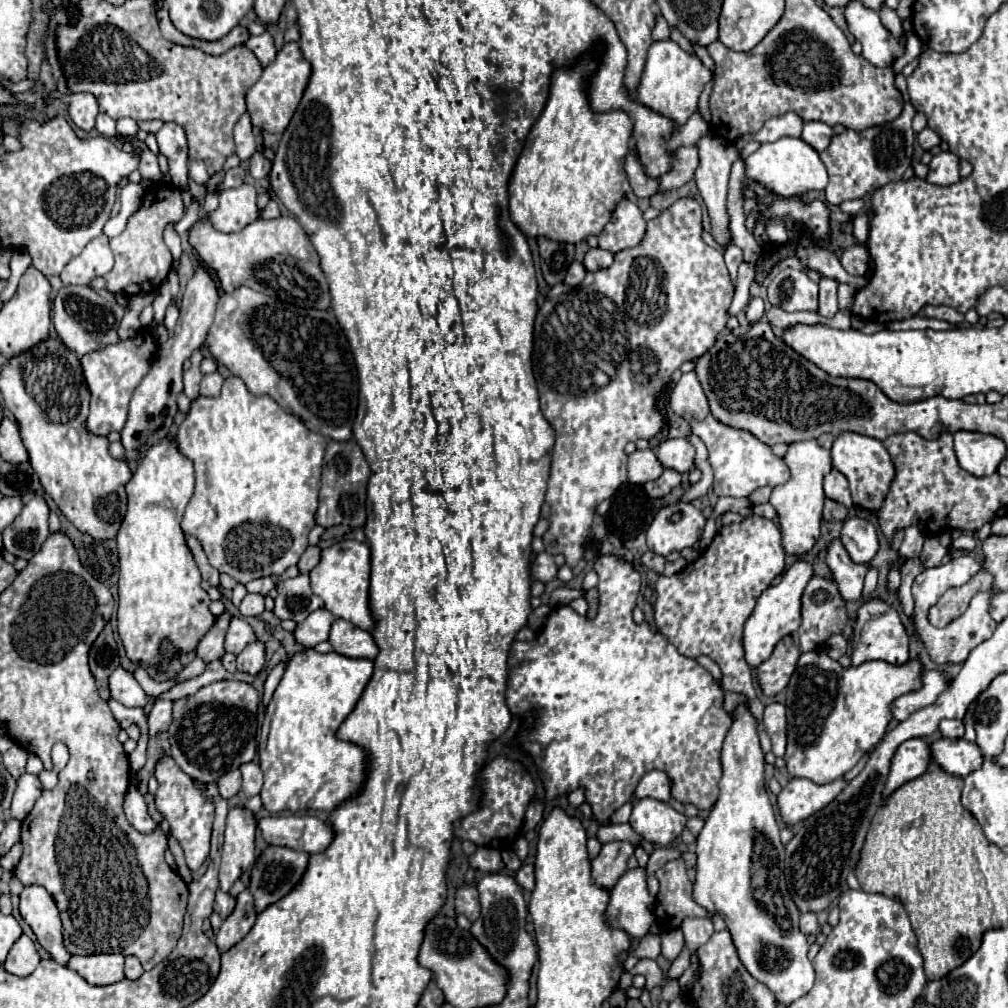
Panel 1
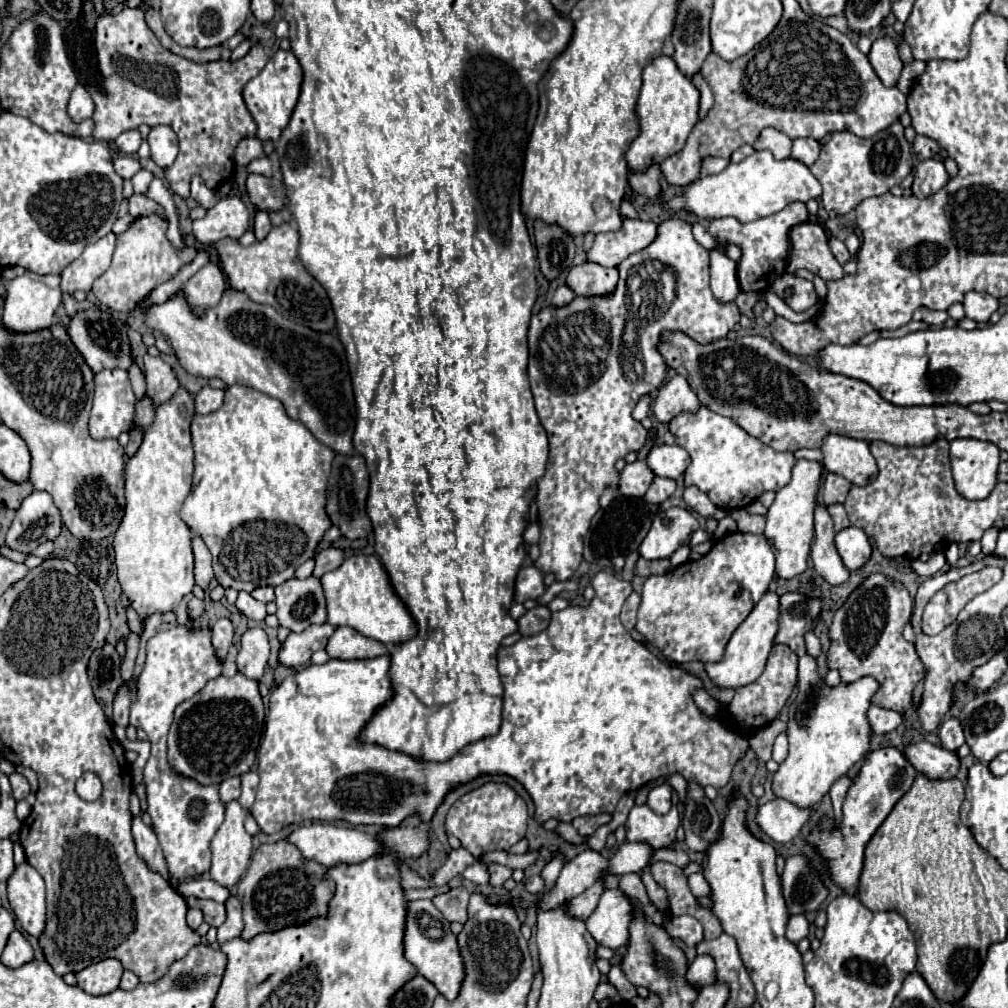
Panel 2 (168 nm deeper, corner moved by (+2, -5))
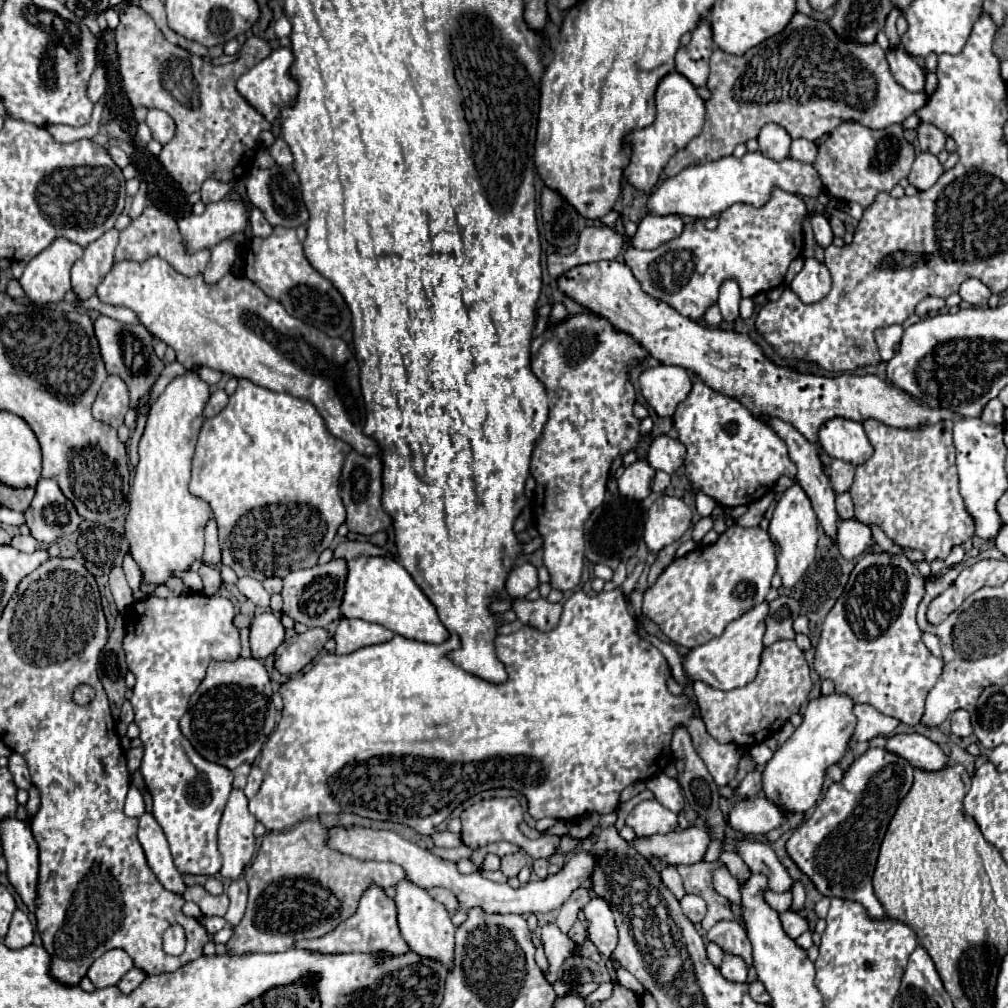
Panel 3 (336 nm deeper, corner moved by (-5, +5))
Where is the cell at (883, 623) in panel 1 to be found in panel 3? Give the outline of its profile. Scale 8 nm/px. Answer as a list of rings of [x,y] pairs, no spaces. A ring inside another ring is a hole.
[[[870,553],[862,555],[850,573],[844,593],[828,613],[816,647],[814,669],[822,679],[832,679],[838,693],[848,693],[854,703],[870,703],[880,713],[898,717],[906,725],[916,725],[922,717],[926,693],[936,685],[942,673],[942,657],[934,657],[922,643],[922,631],[916,625],[916,609],[924,595],[924,577],[906,555]]]

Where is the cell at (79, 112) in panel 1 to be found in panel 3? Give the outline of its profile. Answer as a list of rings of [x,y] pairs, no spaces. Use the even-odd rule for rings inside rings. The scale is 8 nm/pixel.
[[[96,67],[96,71],[92,73],[86,93],[88,93],[90,101],[100,101],[102,95],[106,93],[106,75],[104,75],[104,69],[102,67]]]

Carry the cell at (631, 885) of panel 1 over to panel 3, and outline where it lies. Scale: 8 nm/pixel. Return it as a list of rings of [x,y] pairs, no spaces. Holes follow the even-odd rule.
[[[592,897],[592,901],[584,907],[584,915],[586,915],[586,921],[588,921],[588,933],[590,933],[590,939],[592,943],[598,947],[600,955],[606,957],[606,967],[611,975],[608,983],[602,983],[602,987],[598,987],[588,999],[588,1007],[592,1007],[592,1001],[604,1001],[608,999],[608,995],[604,993],[604,985],[614,985],[618,983],[616,969],[614,969],[613,962],[610,960],[610,956],[616,949],[616,943],[618,943],[618,929],[616,929],[616,921],[614,921],[614,913],[610,909],[610,903],[608,901],[602,901],[602,897]]]

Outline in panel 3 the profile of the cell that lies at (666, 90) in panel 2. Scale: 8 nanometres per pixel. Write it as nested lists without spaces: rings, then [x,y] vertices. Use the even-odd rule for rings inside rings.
[[[672,71],[662,77],[656,89],[656,121],[650,127],[636,129],[628,135],[628,141],[632,143],[632,159],[630,165],[624,169],[624,177],[640,191],[652,193],[652,187],[656,185],[668,159],[678,149],[684,149],[688,141],[702,131],[704,111],[704,99],[698,95],[696,87],[690,85],[686,77],[682,77],[682,73]]]

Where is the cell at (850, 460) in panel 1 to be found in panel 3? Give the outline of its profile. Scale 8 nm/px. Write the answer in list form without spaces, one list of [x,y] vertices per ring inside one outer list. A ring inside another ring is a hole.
[[[830,419],[820,427],[820,445],[822,449],[834,457],[852,465],[862,465],[874,455],[874,447],[870,445],[862,423],[848,419]]]

